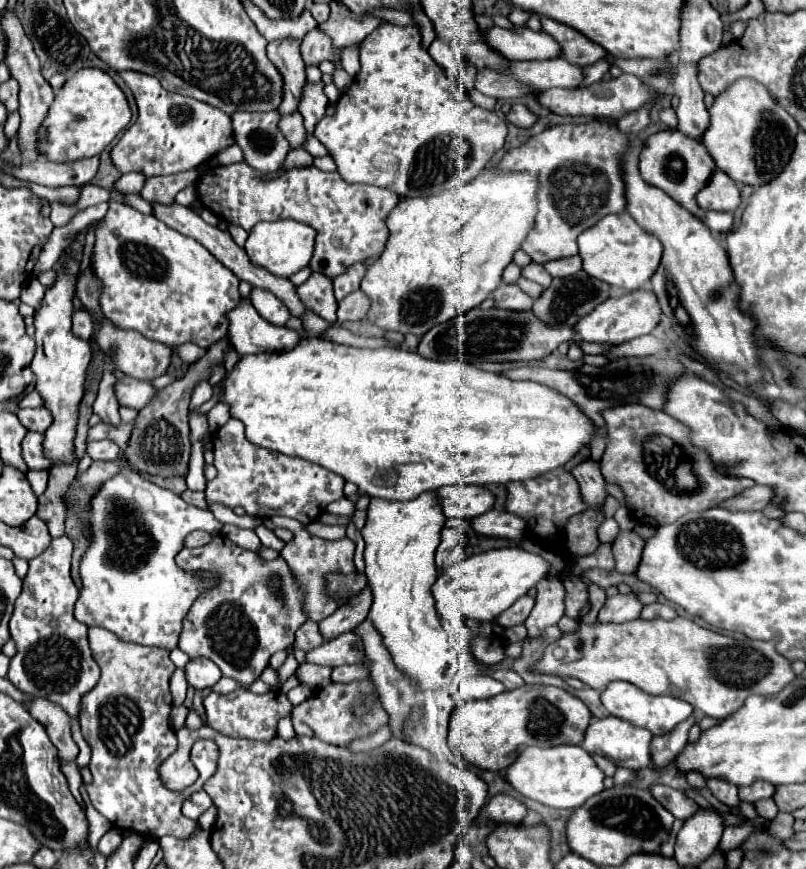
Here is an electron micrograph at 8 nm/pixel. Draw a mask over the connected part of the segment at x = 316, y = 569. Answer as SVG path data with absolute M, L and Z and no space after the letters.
M273 516L273 518L265 518L263 524L271 530L273 528L289 528L293 532L293 540L285 544L285 548L281 550L281 556L287 562L287 566L291 568L295 580L299 582L299 586L305 594L301 606L303 606L303 612L307 614L307 618L313 620L313 622L321 622L323 618L327 618L327 614L333 614L339 606L331 606L331 602L327 602L327 598L323 598L323 594L319 594L319 578L323 578L323 574L327 574L327 570L355 570L355 566L353 566L355 544L349 538L329 542L329 540L323 540L323 538L311 536L305 530L305 524L301 524L293 518Z

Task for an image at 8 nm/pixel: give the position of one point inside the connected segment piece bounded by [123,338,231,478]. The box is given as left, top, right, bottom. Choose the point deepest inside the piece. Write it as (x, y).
(159, 445)

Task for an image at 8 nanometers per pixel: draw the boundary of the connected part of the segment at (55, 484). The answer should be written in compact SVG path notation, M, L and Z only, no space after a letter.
M77 464L75 466L59 466L59 470L49 472L49 486L43 496L39 496L39 508L37 516L45 520L49 534L52 538L57 538L65 534L65 519L67 517L67 506L65 496L67 488L71 486L71 480L77 474Z

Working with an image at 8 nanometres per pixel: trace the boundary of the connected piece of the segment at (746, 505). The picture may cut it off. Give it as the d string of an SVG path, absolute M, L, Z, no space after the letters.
M753 486L747 488L743 492L739 492L733 498L727 498L727 502L717 504L717 508L725 508L725 510L745 510L745 512L755 512L755 510L763 510L773 498L773 492L767 486Z

